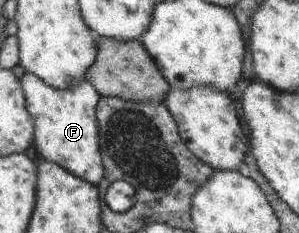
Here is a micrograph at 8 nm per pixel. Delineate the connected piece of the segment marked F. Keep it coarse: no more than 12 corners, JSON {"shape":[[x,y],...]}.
{"shape":[[22,72],[38,156],[98,186],[99,91]]}

